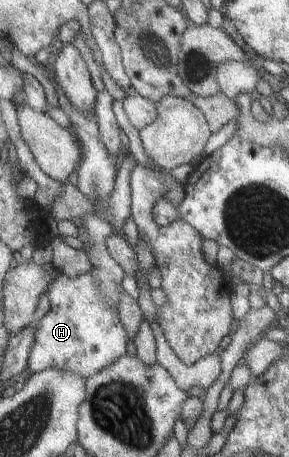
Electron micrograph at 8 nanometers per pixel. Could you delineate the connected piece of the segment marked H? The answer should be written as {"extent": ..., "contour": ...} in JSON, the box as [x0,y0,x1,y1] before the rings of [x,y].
{"extent":[28,273,131,380],"contour":[[[90,273],[70,280],[62,274],[47,290],[50,310],[41,319],[34,321],[35,341],[30,349],[28,366],[33,373],[47,368],[59,368],[76,373],[85,380],[105,366],[127,355],[126,349],[131,334],[127,334],[120,322],[118,309],[109,309],[93,283]]]}

